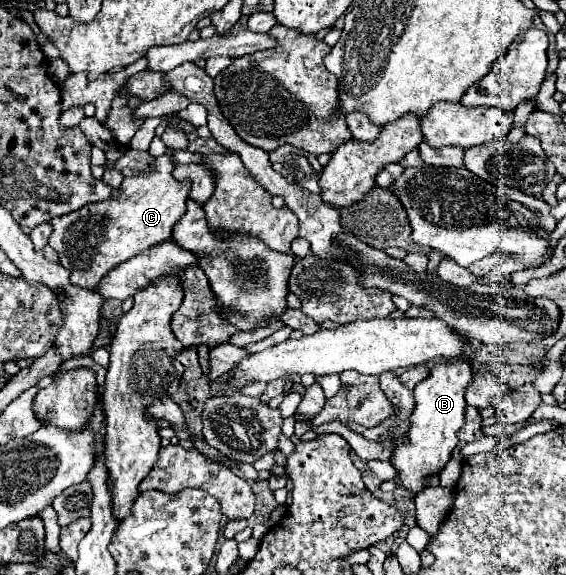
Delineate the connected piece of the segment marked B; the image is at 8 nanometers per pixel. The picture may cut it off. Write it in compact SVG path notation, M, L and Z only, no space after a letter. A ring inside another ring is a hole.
M467 346L465 356L459 360L445 360L437 362L431 368L431 376L425 378L415 386L415 410L411 414L411 430L409 430L409 442L403 442L395 448L395 454L391 458L391 464L399 472L399 482L411 490L419 492L425 488L427 480L431 474L437 474L439 470L445 468L447 460L451 458L453 448L457 446L459 438L457 432L463 426L465 420L465 388L469 386L473 378L473 370L465 358L469 358L475 348Z

